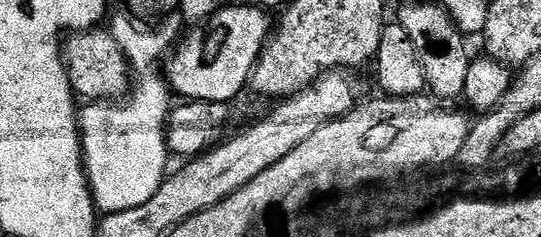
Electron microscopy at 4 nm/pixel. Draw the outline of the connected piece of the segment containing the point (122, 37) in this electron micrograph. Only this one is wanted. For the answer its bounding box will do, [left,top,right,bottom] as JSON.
[77,17,180,215]

